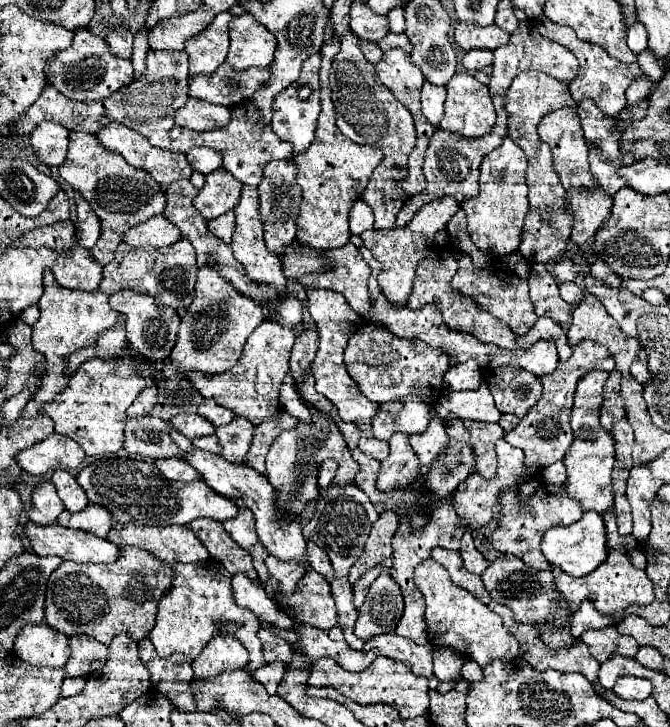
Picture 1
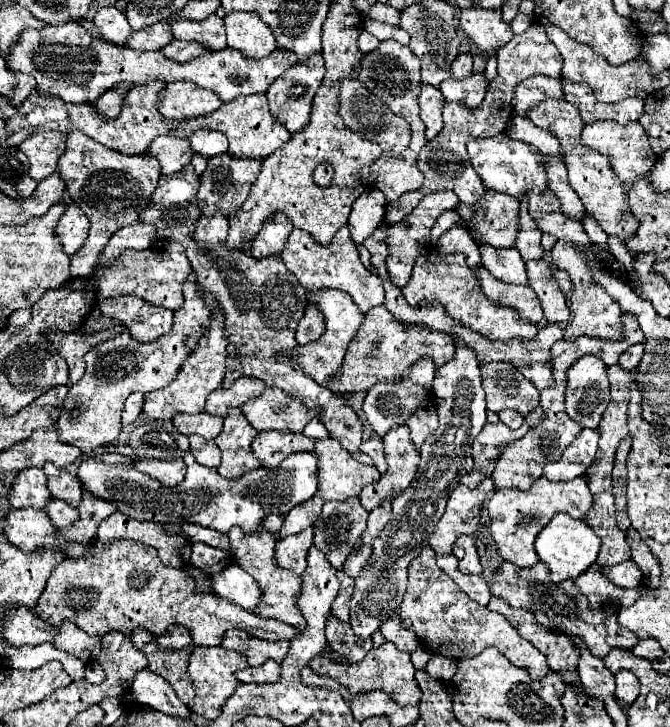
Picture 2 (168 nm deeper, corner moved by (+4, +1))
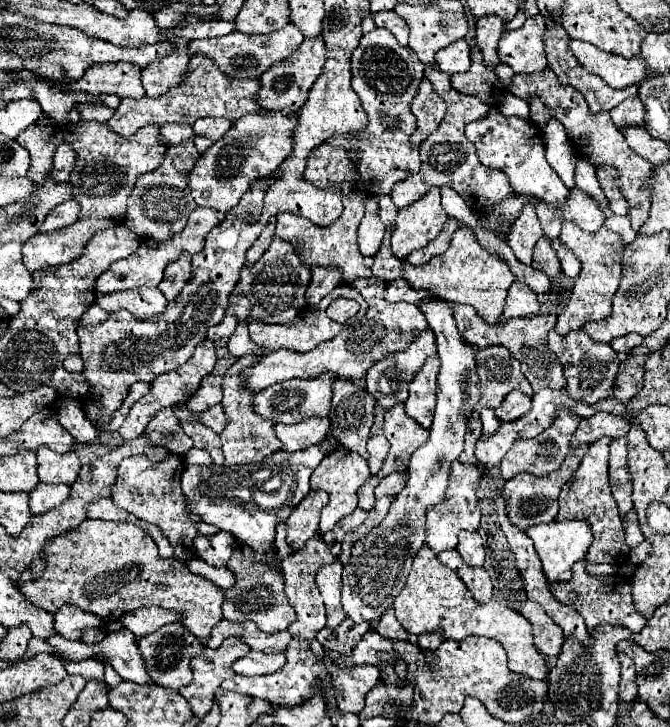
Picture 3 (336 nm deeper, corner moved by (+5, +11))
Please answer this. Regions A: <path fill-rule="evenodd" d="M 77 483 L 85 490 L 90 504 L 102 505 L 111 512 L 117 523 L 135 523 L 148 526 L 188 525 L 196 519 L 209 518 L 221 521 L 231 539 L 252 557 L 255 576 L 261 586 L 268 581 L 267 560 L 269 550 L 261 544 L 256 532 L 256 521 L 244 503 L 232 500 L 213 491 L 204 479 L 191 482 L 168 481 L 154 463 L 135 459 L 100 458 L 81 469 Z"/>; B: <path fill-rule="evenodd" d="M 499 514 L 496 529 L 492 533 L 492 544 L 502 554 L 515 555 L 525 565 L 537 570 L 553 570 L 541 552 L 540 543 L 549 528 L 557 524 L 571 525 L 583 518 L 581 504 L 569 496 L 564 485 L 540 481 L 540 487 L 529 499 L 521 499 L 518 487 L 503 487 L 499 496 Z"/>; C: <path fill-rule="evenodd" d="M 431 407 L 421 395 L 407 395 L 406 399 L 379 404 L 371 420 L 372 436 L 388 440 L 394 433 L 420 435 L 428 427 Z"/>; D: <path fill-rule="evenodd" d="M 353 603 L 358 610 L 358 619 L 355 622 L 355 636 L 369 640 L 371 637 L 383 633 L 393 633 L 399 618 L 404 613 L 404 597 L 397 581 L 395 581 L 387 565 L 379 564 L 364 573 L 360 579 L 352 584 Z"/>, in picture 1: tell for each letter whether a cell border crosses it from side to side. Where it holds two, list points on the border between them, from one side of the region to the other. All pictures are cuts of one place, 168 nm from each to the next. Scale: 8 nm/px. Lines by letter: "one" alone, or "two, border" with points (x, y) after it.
A: two, border (235, 500), (238, 513), (223, 523)
B: one
C: one
D: two, border (387, 568), (382, 569), (368, 586), (364, 599), (358, 609)

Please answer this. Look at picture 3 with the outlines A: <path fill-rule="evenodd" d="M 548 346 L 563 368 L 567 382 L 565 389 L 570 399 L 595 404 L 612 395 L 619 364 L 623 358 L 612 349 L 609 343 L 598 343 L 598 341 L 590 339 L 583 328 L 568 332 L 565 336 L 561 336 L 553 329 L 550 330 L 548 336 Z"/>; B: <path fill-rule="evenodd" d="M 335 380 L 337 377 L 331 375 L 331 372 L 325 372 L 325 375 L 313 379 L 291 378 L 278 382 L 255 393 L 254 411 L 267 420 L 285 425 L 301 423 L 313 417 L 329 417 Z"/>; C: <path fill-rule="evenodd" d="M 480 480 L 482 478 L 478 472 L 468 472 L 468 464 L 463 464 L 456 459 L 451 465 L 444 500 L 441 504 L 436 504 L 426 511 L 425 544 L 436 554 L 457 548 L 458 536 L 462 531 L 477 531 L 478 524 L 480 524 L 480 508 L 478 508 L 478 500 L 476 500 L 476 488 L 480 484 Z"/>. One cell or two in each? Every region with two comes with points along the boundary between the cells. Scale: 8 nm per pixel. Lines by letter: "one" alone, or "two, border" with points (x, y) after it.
A: one
B: one
C: one

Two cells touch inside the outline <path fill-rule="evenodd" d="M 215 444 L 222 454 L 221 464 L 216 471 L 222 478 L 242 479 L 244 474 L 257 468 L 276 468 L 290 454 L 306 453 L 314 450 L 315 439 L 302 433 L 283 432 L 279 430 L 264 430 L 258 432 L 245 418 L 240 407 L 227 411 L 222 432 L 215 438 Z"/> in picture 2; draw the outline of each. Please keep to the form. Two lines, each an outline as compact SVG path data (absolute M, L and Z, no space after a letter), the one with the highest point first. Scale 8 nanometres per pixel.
M240 407L227 411L222 432L214 440L222 454L221 464L216 469L222 478L242 479L244 474L261 467L251 450L257 434L258 430L251 426Z
M264 430L258 432L251 450L263 468L276 468L290 454L314 450L315 439L302 433Z

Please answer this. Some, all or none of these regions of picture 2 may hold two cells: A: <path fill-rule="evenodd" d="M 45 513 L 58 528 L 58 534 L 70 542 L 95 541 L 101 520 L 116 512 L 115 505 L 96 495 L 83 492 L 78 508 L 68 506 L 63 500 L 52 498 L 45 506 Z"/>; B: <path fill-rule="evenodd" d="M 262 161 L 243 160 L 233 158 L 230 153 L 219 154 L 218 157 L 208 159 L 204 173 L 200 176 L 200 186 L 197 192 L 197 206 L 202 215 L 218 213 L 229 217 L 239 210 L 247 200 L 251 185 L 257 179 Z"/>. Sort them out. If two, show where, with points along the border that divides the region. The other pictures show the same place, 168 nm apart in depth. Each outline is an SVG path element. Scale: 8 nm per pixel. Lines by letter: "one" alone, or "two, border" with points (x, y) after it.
A: two, border (78, 508), (76, 520), (68, 527), (58, 530)
B: one

